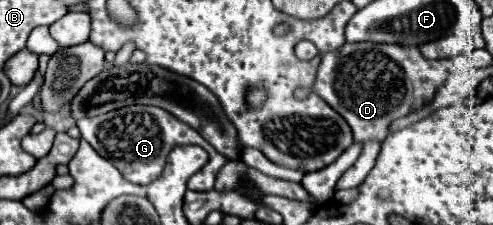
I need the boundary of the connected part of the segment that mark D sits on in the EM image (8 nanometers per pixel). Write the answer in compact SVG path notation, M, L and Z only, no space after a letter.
M346 42L342 48L322 56L322 62L316 72L316 80L310 90L316 92L320 98L324 98L326 104L332 106L348 122L354 134L354 142L368 142L368 140L382 142L390 134L390 124L394 120L418 112L434 100L438 88L446 82L452 62L456 62L456 58L428 60L420 54L418 48L400 48L396 44L368 44L368 42L348 44Z

